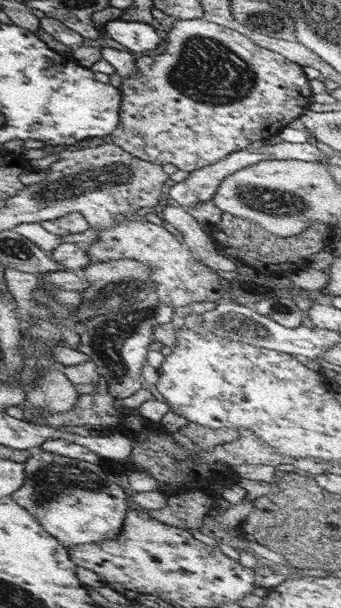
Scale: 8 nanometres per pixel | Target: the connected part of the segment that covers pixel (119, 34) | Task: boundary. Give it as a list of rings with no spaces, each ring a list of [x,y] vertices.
[[[112,20],[104,27],[105,35],[127,47],[131,53],[149,51],[160,42],[155,28],[137,21]]]

